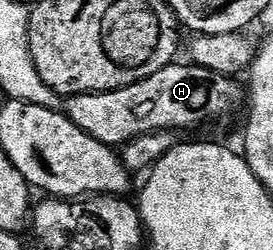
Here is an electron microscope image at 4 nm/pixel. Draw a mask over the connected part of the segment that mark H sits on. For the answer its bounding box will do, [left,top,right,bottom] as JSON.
[63,64,247,148]

